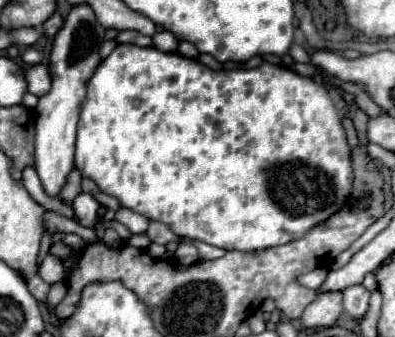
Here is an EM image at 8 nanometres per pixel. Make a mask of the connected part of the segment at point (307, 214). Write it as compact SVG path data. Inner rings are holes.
M131 43L117 45L113 53L101 61L101 65L95 69L87 83L87 97L83 101L77 123L75 169L79 169L83 177L93 179L103 193L115 197L123 207L151 221L165 223L175 235L235 251L259 251L301 239L307 231L311 231L311 227L325 223L327 219L331 219L331 215L339 213L345 205L351 203L355 181L351 149L347 145L345 129L341 125L339 111L335 109L329 91L323 85L295 73L285 65L261 63L255 69L213 71L197 59L187 59L179 53L163 53L155 47L139 47Z

